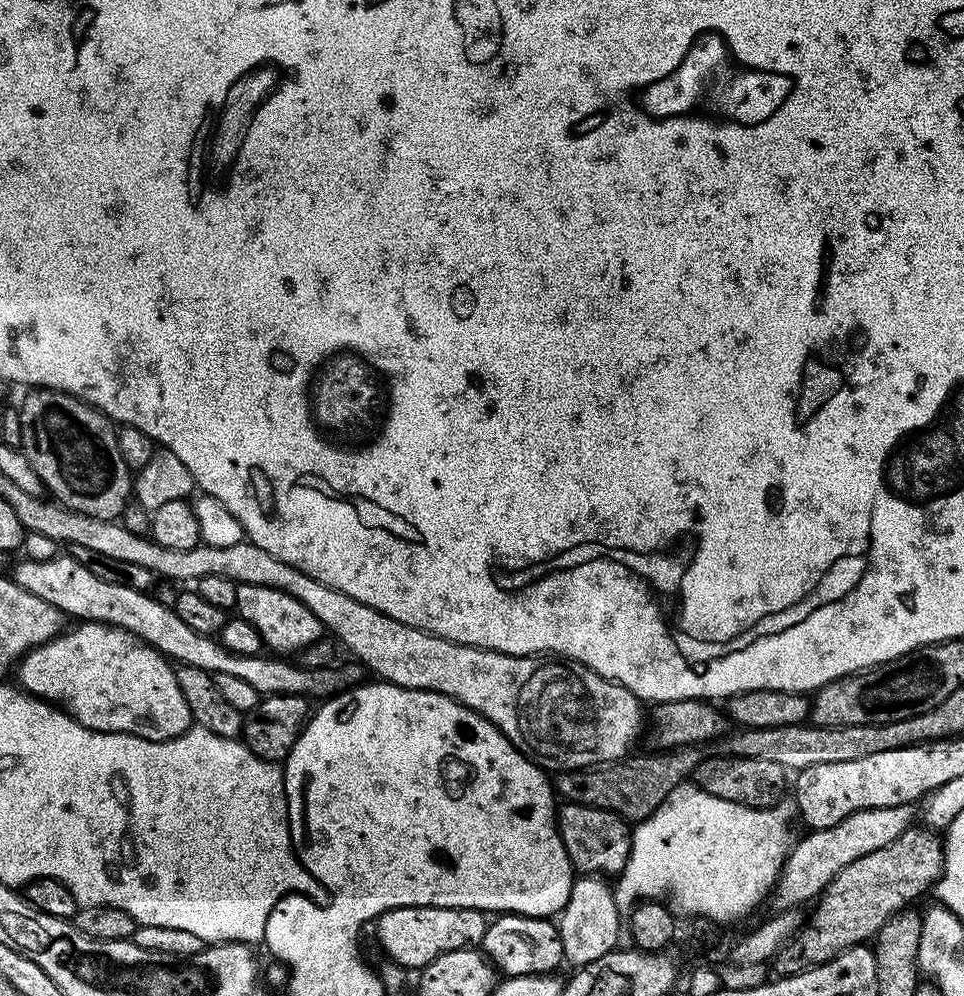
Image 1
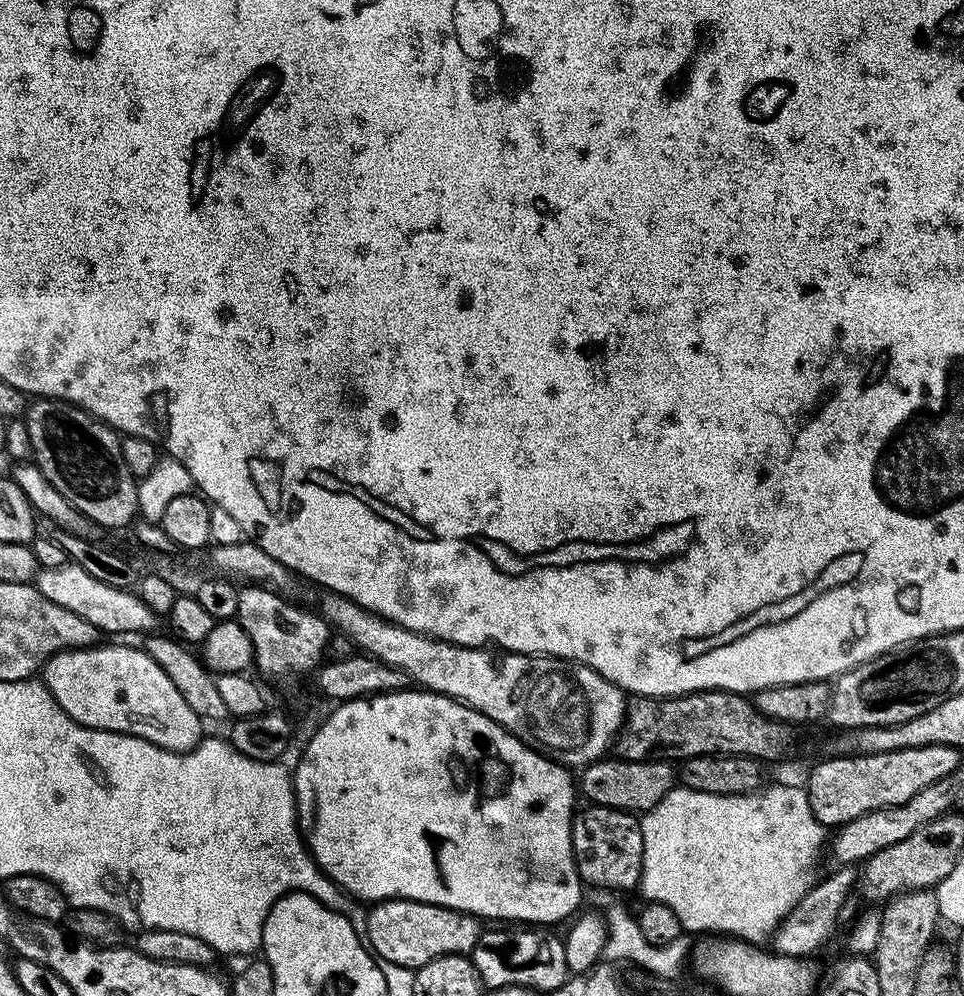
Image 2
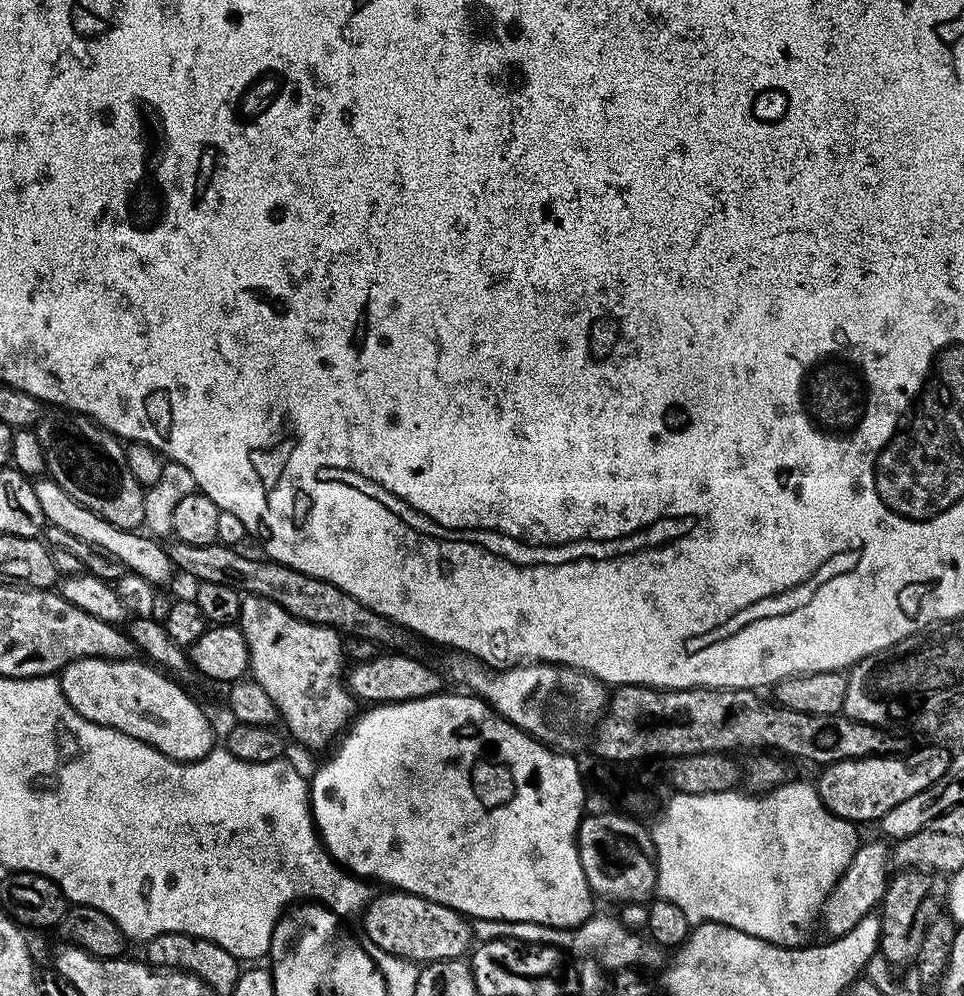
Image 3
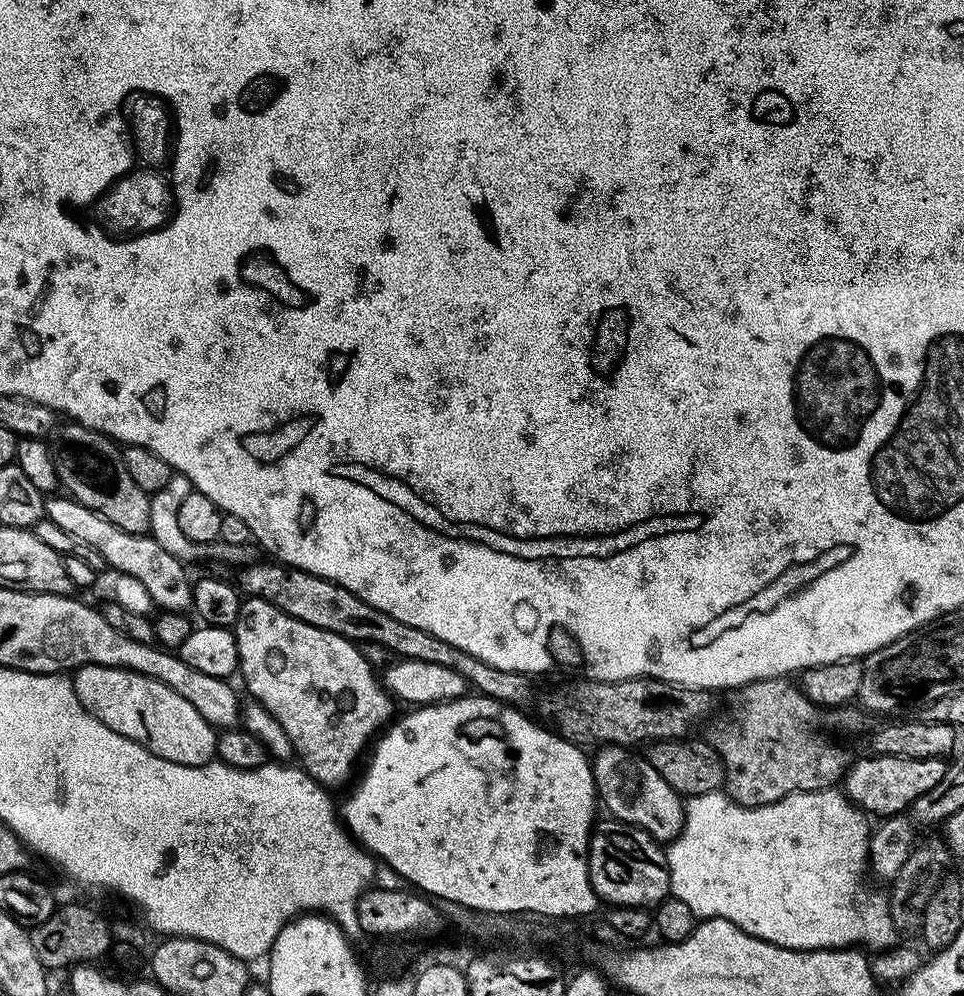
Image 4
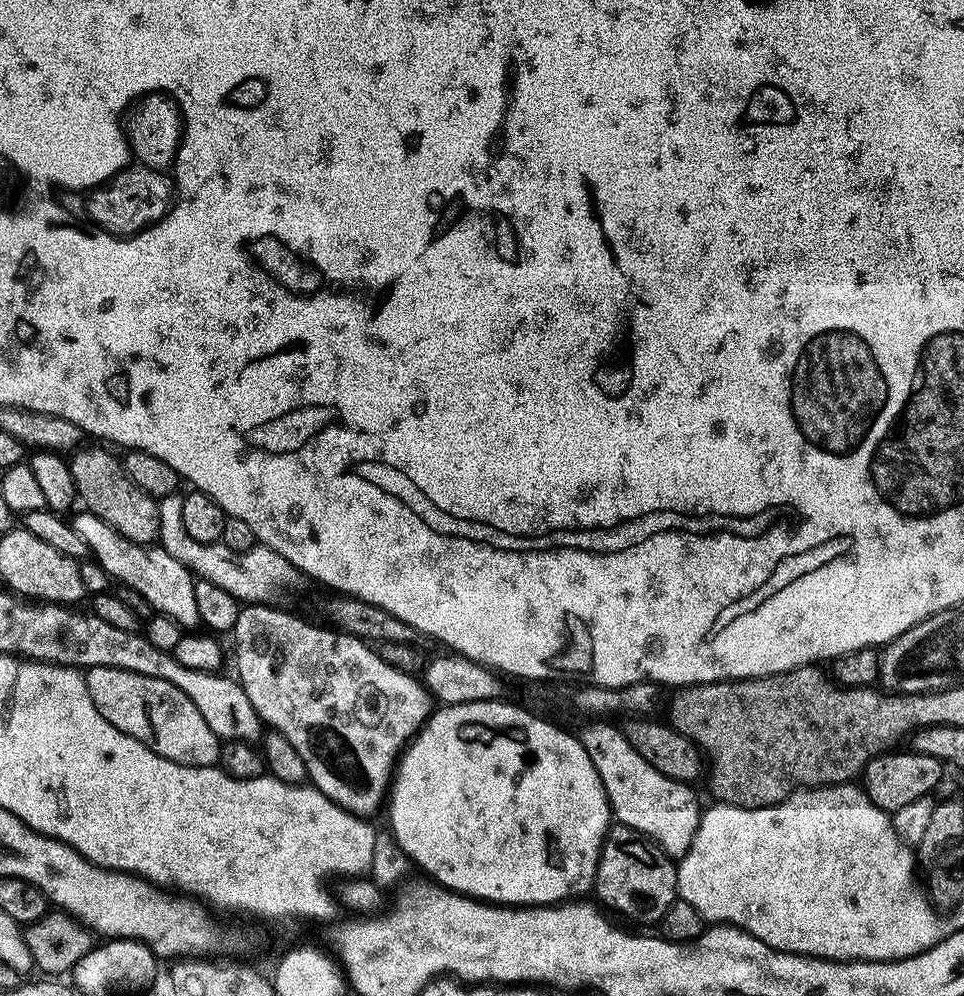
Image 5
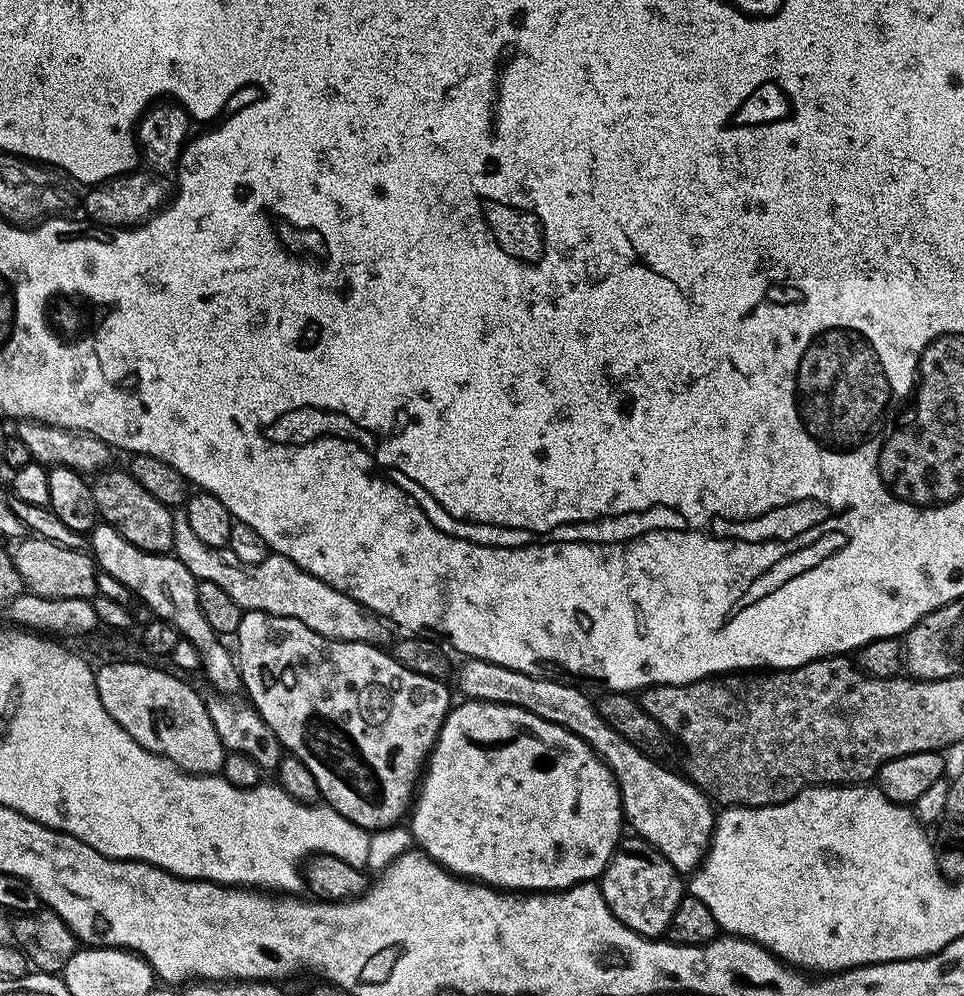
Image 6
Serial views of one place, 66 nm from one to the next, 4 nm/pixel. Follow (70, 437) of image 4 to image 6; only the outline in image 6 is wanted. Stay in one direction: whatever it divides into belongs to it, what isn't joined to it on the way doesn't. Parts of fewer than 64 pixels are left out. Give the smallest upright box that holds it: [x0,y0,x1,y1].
[91,471,174,553]

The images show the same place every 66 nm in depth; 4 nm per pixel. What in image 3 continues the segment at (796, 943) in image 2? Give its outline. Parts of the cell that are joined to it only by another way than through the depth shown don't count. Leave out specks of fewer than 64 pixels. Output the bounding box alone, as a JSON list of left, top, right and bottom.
[820,838,891,937]

